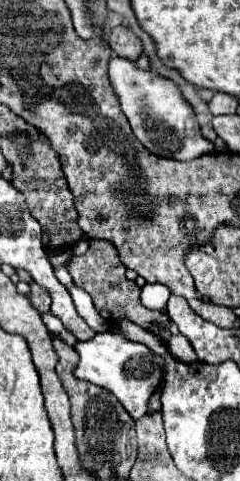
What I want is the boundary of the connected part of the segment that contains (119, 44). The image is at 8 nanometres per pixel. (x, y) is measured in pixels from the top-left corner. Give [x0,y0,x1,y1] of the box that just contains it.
[108,26,142,60]

